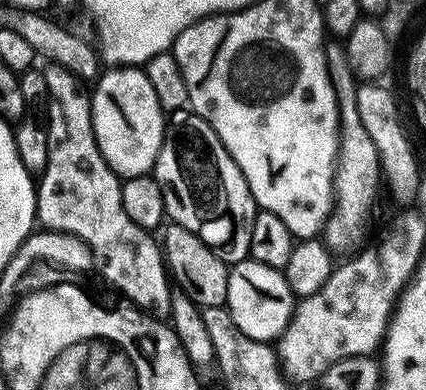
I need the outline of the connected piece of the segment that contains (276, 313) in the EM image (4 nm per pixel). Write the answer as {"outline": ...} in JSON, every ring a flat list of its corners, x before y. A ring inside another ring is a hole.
{"outline":[[244,258,229,269,227,282,227,298,225,304,229,309,235,326,247,338,273,342,286,332,292,322,295,309,293,290,284,271,271,266,263,266,263,262,252,258]]}

